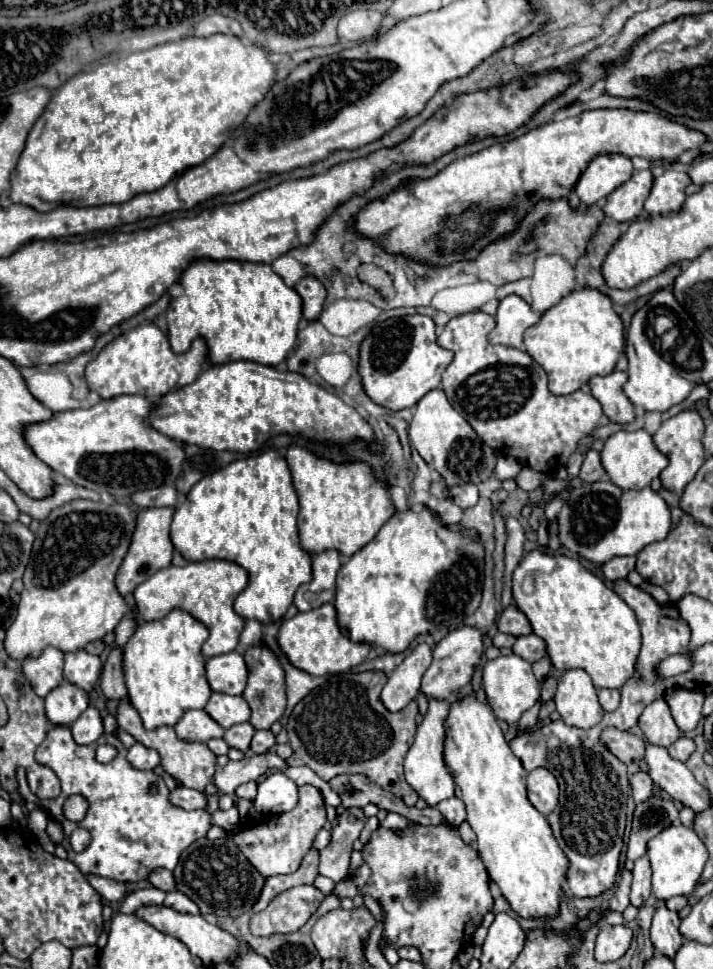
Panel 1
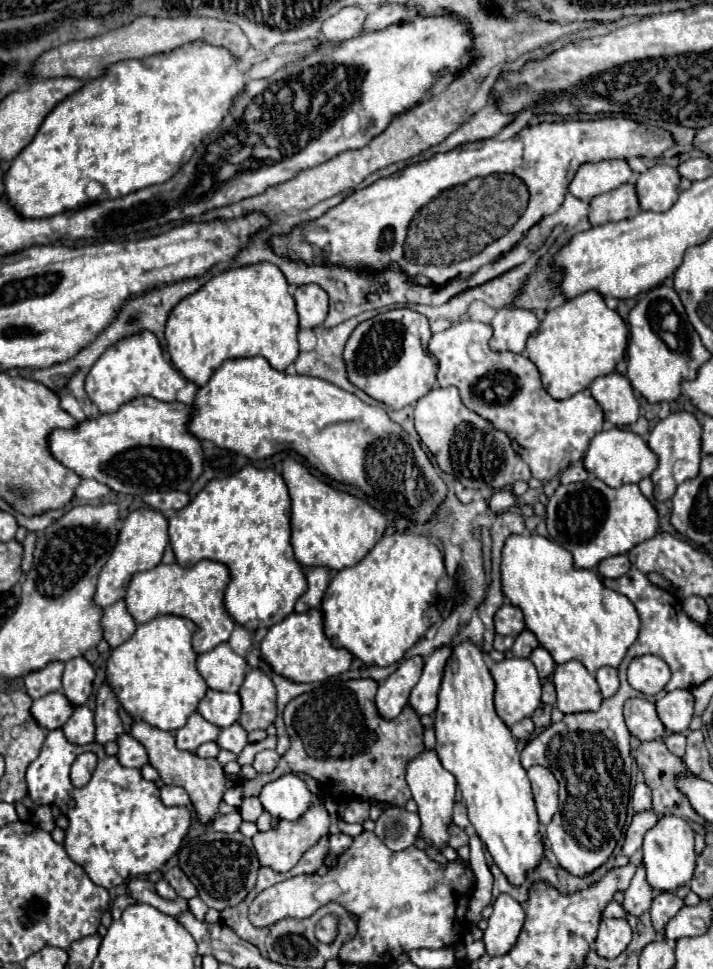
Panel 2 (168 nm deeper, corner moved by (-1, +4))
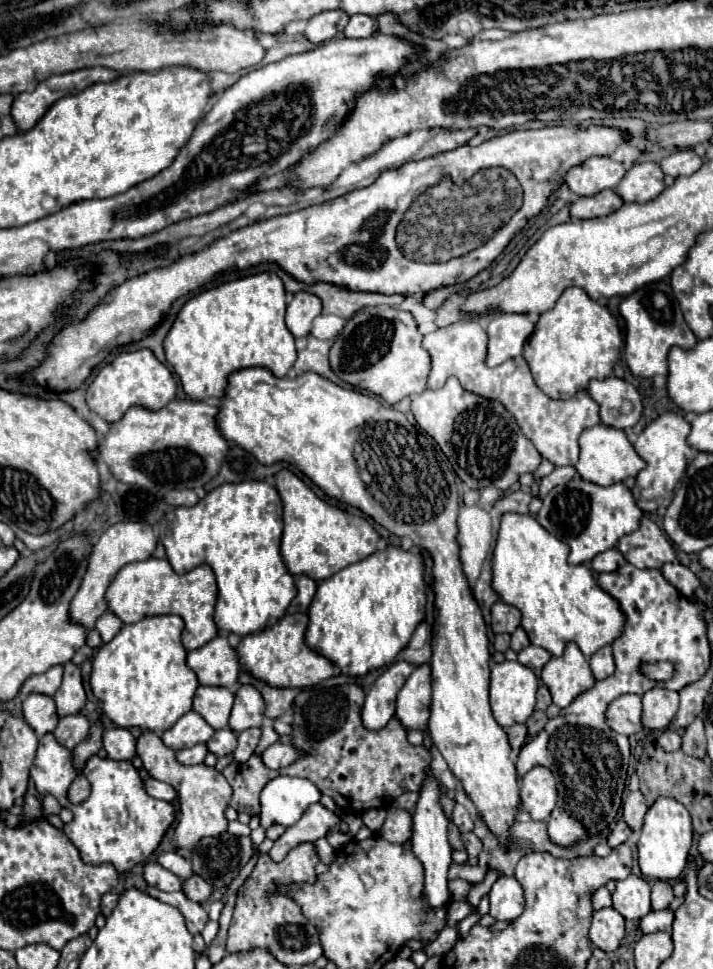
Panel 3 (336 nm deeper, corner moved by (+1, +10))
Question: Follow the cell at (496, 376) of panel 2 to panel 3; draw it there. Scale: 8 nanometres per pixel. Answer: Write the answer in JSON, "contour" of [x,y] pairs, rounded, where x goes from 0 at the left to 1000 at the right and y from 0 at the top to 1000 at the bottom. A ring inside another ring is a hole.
{"contour":[[[651,329],[631,333],[620,340],[595,348],[595,360],[606,368],[606,383],[600,389],[600,399],[614,401],[626,395],[628,389],[642,389],[651,404],[659,404],[676,412],[698,414],[712,422],[729,445],[746,455],[760,474],[769,474],[774,480],[808,480],[811,478],[811,451],[819,443],[842,437],[842,418],[822,406],[813,404],[799,412],[780,414],[771,412],[757,399],[749,395],[743,379],[735,368],[718,368],[707,373],[701,379],[682,377],[682,356],[684,346],[668,329]]]}

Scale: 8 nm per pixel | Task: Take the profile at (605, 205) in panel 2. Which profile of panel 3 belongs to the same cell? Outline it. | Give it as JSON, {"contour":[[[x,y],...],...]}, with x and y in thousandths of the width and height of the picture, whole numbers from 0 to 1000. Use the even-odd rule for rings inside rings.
{"contour":[[[847,195],[830,203],[811,203],[799,212],[802,226],[830,226],[830,224],[850,224],[867,218],[875,212],[872,203],[861,195]]]}

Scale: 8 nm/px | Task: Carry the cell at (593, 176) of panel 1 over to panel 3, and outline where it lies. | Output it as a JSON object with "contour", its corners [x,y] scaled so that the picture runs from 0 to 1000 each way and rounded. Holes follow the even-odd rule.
{"contour":[[[827,162],[816,170],[802,172],[791,187],[808,201],[836,201],[844,195],[864,193],[878,174],[870,166],[861,166],[856,162]]]}

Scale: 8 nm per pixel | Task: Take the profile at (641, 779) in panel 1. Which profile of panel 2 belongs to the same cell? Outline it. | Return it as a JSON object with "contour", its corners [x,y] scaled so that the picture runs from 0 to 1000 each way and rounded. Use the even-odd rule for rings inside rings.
{"contour":[[[895,808],[895,810],[889,812],[889,818],[886,818],[886,833],[889,833],[892,839],[914,835],[914,822],[912,822],[912,816],[909,816],[906,808]]]}

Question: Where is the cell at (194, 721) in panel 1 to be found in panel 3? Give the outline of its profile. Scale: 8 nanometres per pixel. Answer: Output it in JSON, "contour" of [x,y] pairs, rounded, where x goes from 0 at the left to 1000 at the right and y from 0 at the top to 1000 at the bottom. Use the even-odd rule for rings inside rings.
{"contour":[[[266,734],[250,742],[250,746],[227,759],[230,769],[252,775],[258,771],[272,771],[275,767],[289,767],[300,759],[300,752],[275,736]]]}

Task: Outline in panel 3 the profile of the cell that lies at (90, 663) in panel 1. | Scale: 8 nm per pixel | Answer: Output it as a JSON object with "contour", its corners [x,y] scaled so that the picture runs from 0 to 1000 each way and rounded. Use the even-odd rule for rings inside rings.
{"contour":[[[101,682],[90,686],[90,701],[87,701],[84,711],[76,717],[76,723],[79,723],[79,732],[84,740],[98,738],[98,736],[112,736],[112,732],[121,725],[112,688],[104,686]]]}

